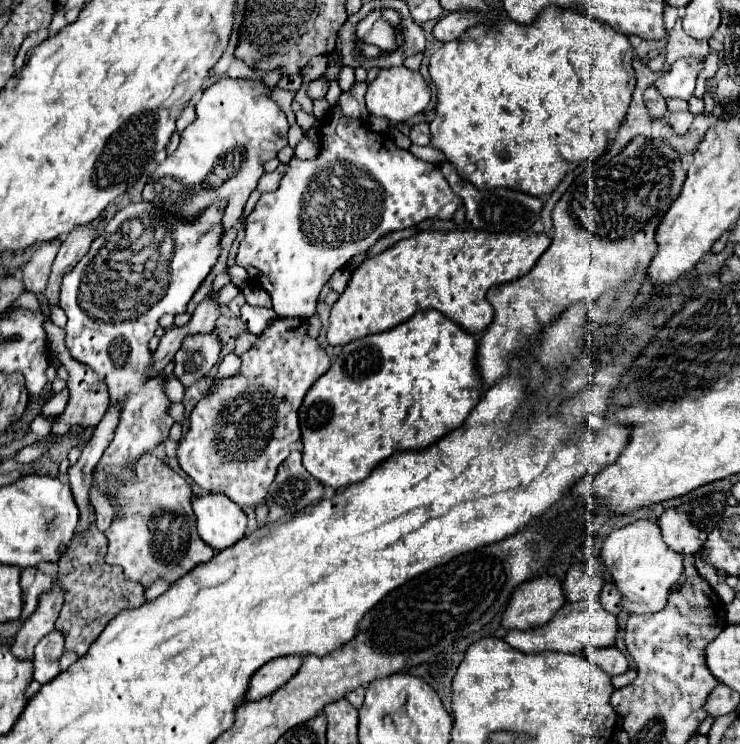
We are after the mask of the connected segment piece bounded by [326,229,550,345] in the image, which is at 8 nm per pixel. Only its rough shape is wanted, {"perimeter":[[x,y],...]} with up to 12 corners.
{"perimeter":[[424,231],[368,257],[332,305],[346,345],[438,309],[472,335],[486,291],[550,237]]}

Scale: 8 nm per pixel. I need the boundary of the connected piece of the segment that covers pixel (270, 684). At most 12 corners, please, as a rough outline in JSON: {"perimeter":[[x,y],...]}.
{"perimeter":[[280,657],[250,679],[246,699],[278,691],[298,673],[302,657]]}

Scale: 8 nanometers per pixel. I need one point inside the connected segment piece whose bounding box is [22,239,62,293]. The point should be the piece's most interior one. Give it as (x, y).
(36, 274)

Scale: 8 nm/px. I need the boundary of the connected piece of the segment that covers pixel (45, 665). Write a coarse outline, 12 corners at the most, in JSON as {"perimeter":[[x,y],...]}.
{"perimeter":[[50,631],[34,651],[34,679],[52,681],[64,655],[62,633]]}

